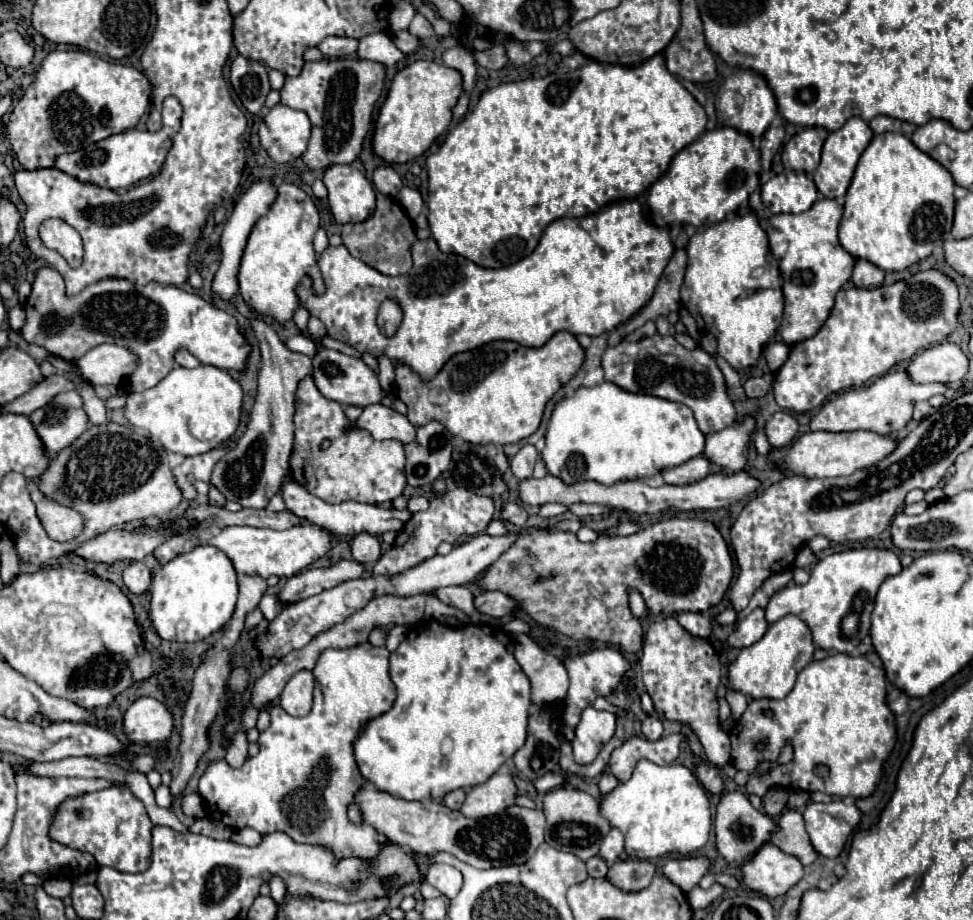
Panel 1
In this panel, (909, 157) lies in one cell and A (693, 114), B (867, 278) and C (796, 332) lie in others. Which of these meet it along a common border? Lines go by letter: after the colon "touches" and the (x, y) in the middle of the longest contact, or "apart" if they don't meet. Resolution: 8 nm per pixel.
A: apart
B: touches (871, 263)
C: touches (838, 237)

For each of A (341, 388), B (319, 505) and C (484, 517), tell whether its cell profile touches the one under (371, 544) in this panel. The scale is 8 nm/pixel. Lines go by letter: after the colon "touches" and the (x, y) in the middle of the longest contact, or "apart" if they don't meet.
A: apart
B: touches (367, 533)
C: touches (377, 560)

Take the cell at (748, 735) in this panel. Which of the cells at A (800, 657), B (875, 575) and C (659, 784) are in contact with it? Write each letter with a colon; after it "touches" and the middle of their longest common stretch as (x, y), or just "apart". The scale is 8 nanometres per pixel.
A: touches (789, 690)
B: touches (842, 652)
C: apart

